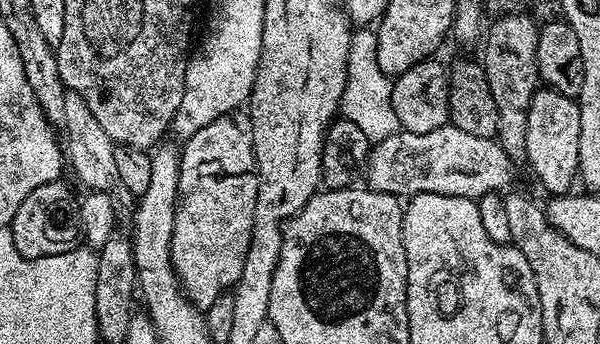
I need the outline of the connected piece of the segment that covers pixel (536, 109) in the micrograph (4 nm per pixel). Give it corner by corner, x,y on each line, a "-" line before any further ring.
546,87
536,88
527,112
527,130
525,131
527,147
526,164
531,164
533,172
539,176
539,181
548,189
548,194
563,195
568,192
571,184
576,184
579,171
579,148
581,147
581,115
579,103
574,97
561,95
556,89

